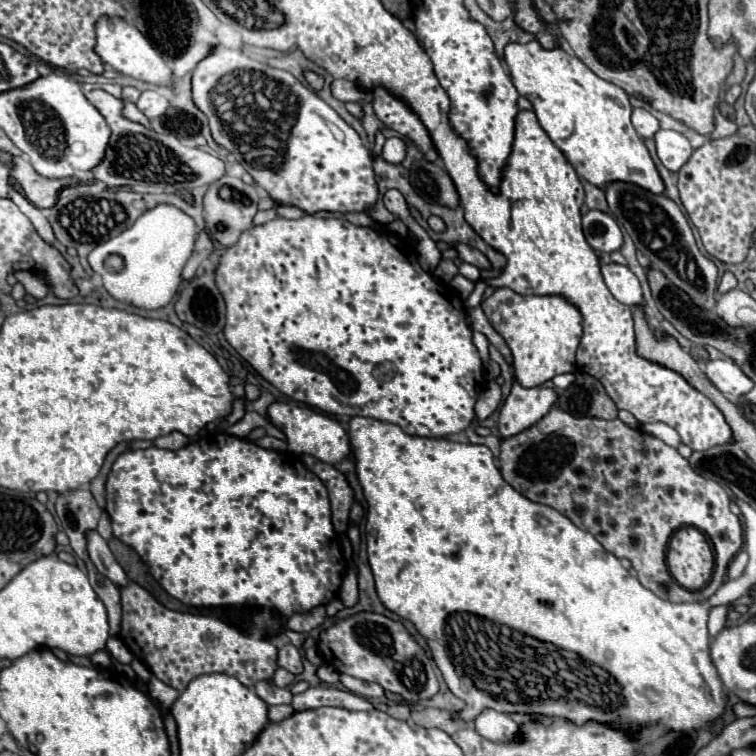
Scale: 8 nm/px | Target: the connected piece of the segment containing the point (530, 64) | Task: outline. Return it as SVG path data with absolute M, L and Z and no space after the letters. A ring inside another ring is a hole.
M537 40L507 44L503 60L509 68L513 86L533 104L541 128L569 158L579 176L599 188L607 182L623 180L655 194L663 192L663 182L649 150L631 124L633 108L629 96L619 86L599 78L561 46L545 50Z

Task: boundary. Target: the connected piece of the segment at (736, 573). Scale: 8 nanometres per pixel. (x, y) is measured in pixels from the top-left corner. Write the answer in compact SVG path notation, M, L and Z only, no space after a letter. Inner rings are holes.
M739 552L739 554L731 560L731 564L729 564L729 580L735 580L735 578L739 578L739 576L743 574L743 570L745 570L745 566L747 566L747 560L749 560L747 552Z

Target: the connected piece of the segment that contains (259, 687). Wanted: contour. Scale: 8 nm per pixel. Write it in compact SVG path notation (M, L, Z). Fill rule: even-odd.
M259 680L255 684L255 692L269 706L275 706L275 704L291 704L291 698L293 698L293 694L289 692L289 688L279 688L271 680Z

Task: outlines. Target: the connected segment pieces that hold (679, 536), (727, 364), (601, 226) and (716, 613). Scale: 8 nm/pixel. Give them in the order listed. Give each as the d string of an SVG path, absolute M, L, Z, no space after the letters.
M693 526L679 528L669 542L667 566L683 588L703 588L713 572L713 552L707 538Z
M711 360L705 366L707 378L723 392L731 396L745 396L755 384L747 378L739 366L731 360Z
M589 210L583 216L583 234L591 248L601 252L619 250L623 244L623 234L619 224L601 210Z
M717 606L717 608L713 608L711 610L711 614L709 614L709 622L707 622L707 628L709 628L709 636L711 638L715 638L715 634L719 634L721 630L723 630L723 626L725 626L725 622L727 622L727 606Z

